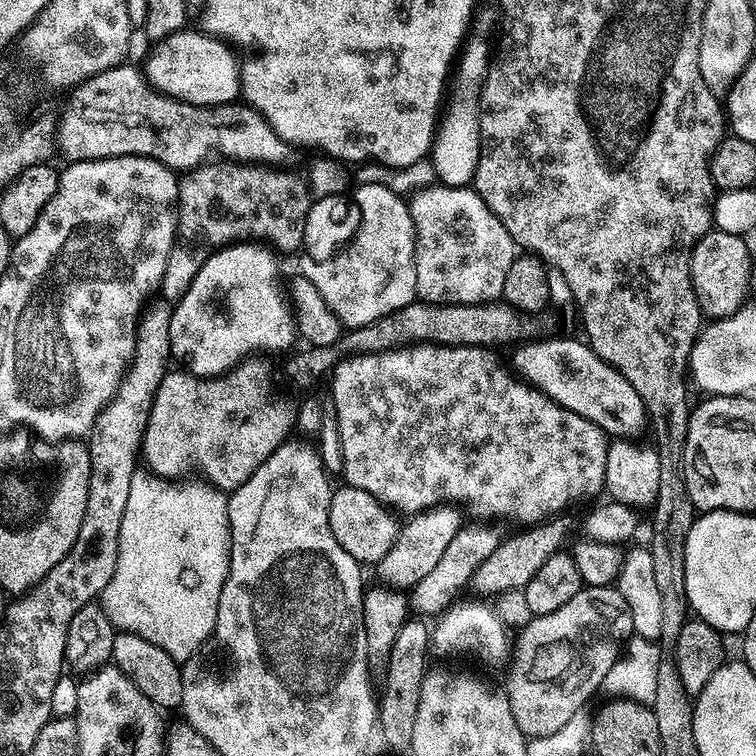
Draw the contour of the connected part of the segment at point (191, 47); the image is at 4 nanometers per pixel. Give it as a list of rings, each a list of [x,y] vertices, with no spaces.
[[[183,30],[157,43],[152,49],[154,50],[149,54],[148,61],[142,64],[142,71],[147,76],[149,84],[159,92],[203,108],[214,104],[231,104],[241,95],[241,61],[239,59],[236,61],[236,56],[232,53],[235,52],[233,45],[221,40],[219,36],[210,36],[203,30],[197,32]]]

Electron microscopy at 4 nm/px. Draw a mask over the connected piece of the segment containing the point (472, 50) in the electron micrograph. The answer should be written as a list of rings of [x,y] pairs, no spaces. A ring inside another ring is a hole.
[[[469,39],[463,45],[458,56],[458,72],[464,81],[460,84],[458,100],[451,110],[439,123],[436,137],[432,139],[430,159],[436,179],[446,186],[466,188],[471,185],[474,174],[478,170],[478,154],[480,153],[480,114],[478,101],[480,99],[480,86],[484,83],[484,76],[488,73],[490,48],[480,40]]]

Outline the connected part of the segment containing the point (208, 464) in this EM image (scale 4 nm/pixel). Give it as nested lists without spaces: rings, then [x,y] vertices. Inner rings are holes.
[[[250,358],[245,362],[238,364],[232,371],[222,376],[214,376],[205,378],[202,376],[193,376],[187,370],[169,370],[165,372],[162,382],[158,386],[158,390],[154,394],[154,402],[150,410],[148,425],[144,430],[143,439],[140,442],[139,451],[142,453],[142,460],[148,463],[147,471],[153,476],[159,476],[162,480],[175,481],[177,478],[186,478],[191,472],[197,472],[200,476],[205,476],[207,483],[214,489],[219,489],[225,494],[231,494],[235,488],[242,486],[242,482],[246,482],[246,478],[250,478],[250,474],[254,474],[254,470],[258,470],[258,466],[262,466],[262,462],[266,462],[266,458],[270,458],[270,454],[278,448],[280,444],[289,437],[294,428],[294,408],[291,404],[268,404],[268,390],[272,382],[268,377],[268,368],[263,364],[263,359]]]

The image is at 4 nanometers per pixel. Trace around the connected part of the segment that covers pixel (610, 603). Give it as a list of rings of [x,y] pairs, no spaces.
[[[587,586],[581,587],[581,590],[578,594],[574,594],[574,598],[570,598],[570,602],[566,602],[566,606],[558,606],[558,610],[554,610],[554,614],[546,614],[545,616],[532,616],[529,619],[529,624],[525,626],[524,629],[520,632],[520,644],[518,640],[518,647],[514,652],[514,664],[516,660],[516,669],[512,672],[512,677],[508,680],[508,688],[506,687],[506,695],[510,706],[514,710],[514,720],[518,722],[518,726],[523,730],[525,737],[531,738],[533,736],[549,736],[550,734],[558,734],[558,730],[562,730],[562,726],[566,726],[566,722],[570,722],[570,718],[574,718],[576,712],[581,711],[585,707],[584,703],[595,694],[596,691],[600,692],[604,687],[604,679],[606,678],[607,672],[610,670],[610,666],[614,666],[614,662],[618,659],[621,654],[621,651],[625,644],[628,643],[628,639],[634,635],[632,630],[632,623],[630,622],[630,606],[626,606],[626,598],[622,598],[622,594],[614,586],[609,586],[607,588],[590,588]]]

